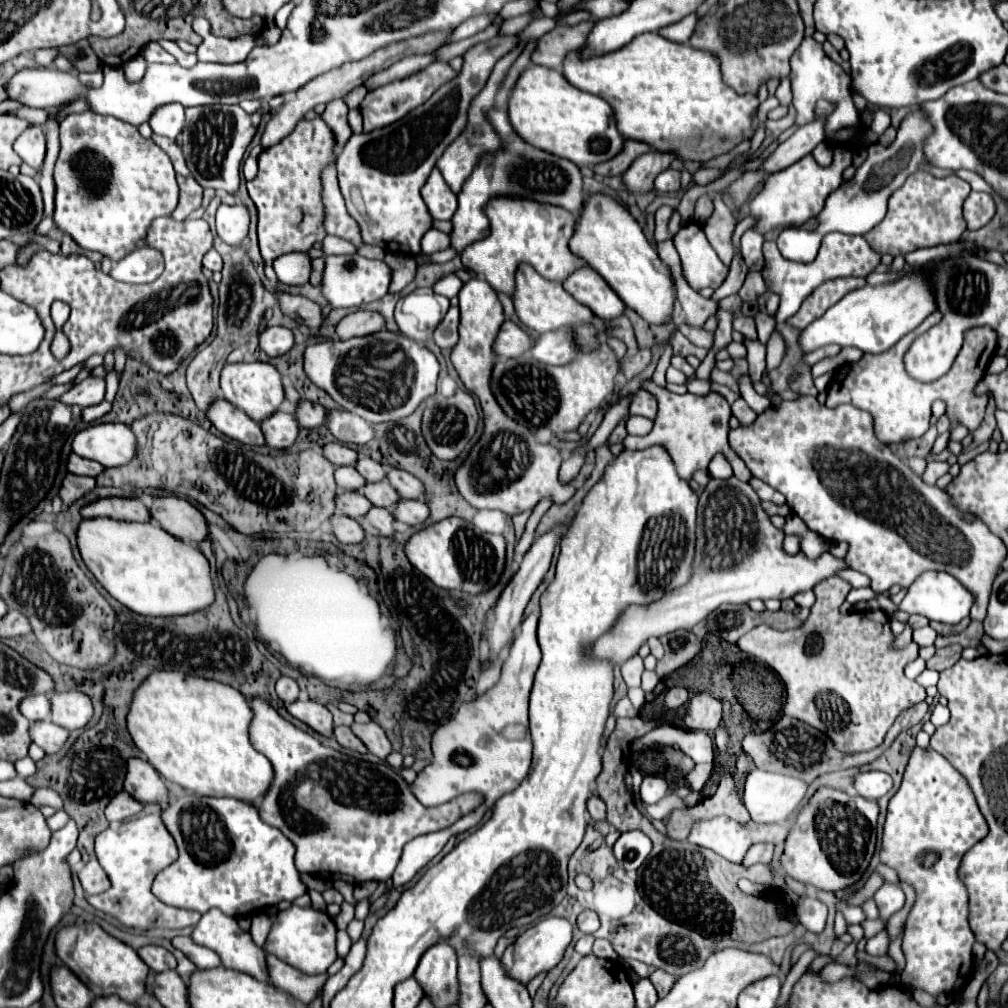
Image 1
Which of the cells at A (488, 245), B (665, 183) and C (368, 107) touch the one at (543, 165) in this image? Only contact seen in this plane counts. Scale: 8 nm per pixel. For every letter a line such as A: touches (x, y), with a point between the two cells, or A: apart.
A: touches (513, 197)
B: apart
C: apart

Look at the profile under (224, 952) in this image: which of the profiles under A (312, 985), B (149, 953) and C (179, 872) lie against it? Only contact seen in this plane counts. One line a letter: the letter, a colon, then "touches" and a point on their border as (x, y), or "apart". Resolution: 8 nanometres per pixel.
A: touches (265, 966)
B: apart
C: touches (221, 911)

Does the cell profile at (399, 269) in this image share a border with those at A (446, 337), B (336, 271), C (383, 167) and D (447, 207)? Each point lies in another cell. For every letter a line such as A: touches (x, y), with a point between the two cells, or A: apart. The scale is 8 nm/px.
A: apart
B: touches (390, 274)
C: touches (400, 253)
D: apart

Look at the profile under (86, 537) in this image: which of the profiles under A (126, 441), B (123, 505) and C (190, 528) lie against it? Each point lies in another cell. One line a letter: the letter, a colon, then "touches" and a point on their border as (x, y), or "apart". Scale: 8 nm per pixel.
A: apart
B: touches (117, 519)
C: touches (172, 535)

